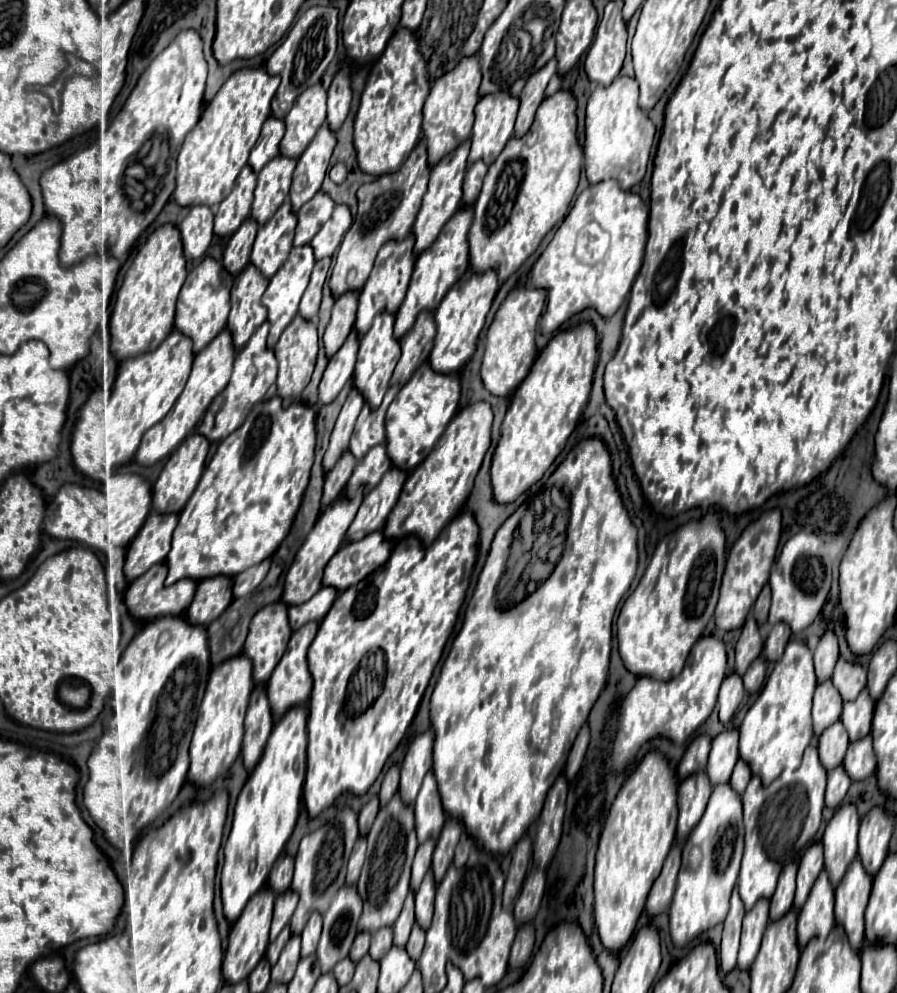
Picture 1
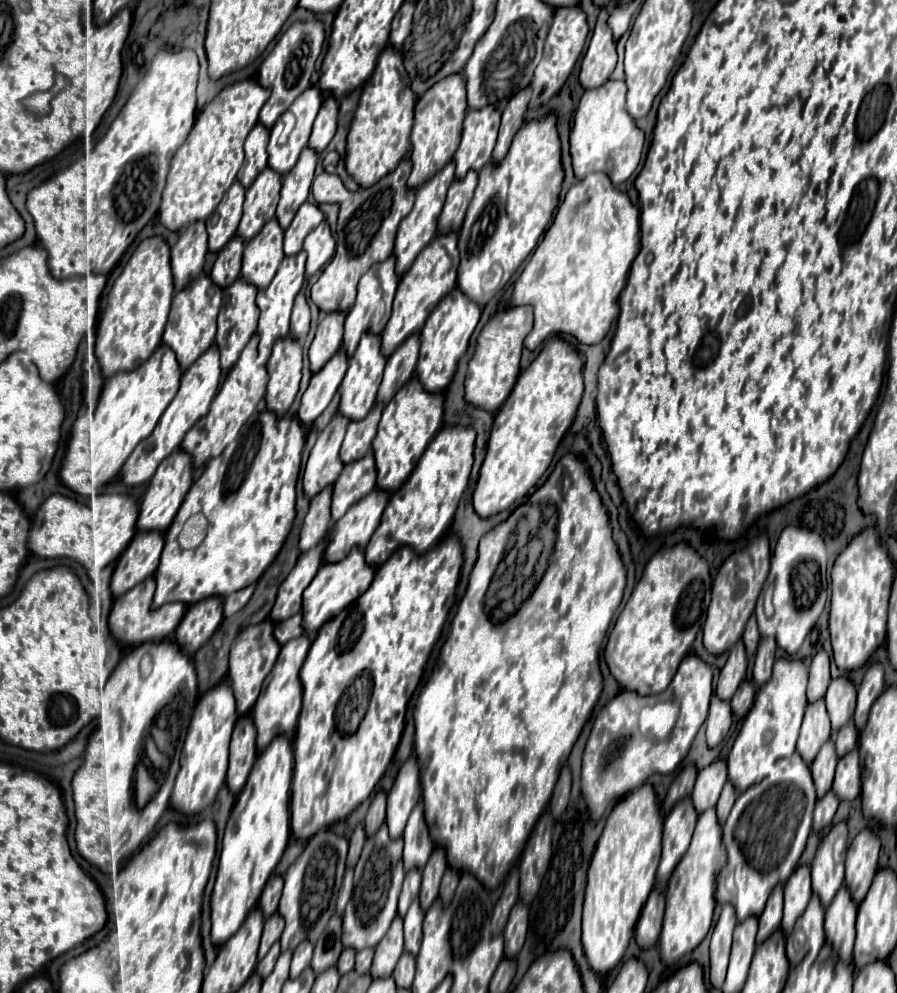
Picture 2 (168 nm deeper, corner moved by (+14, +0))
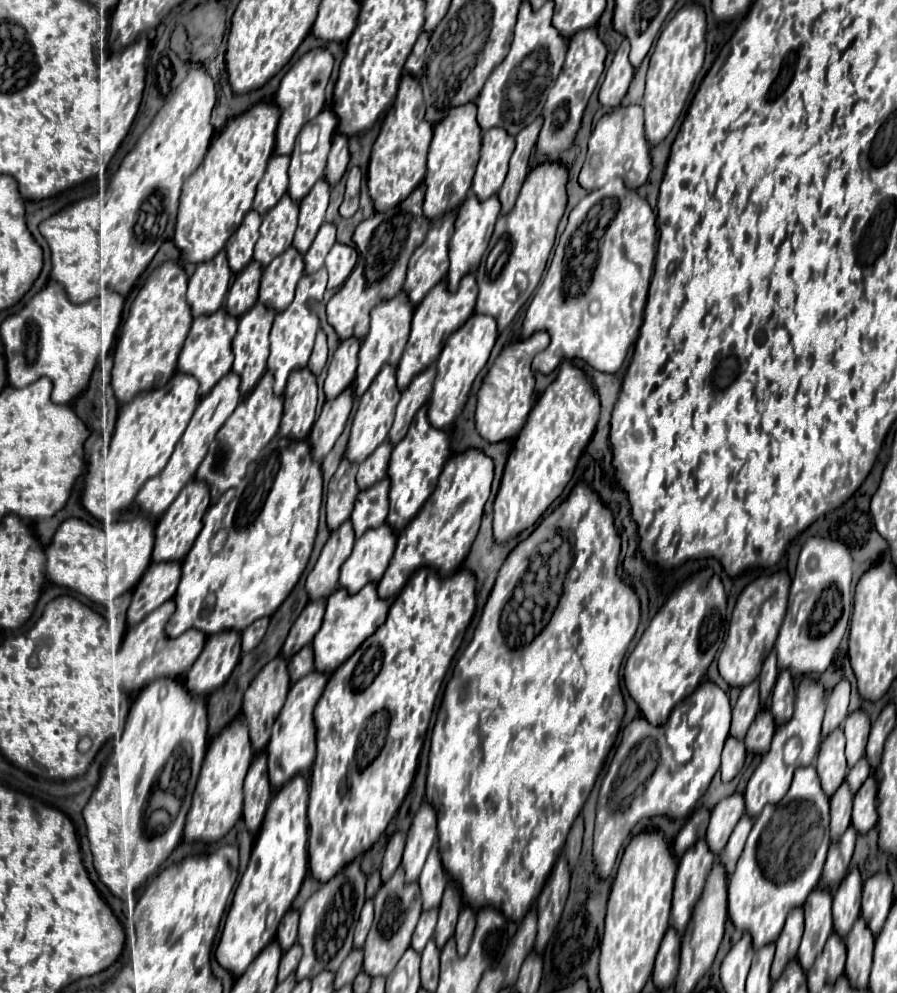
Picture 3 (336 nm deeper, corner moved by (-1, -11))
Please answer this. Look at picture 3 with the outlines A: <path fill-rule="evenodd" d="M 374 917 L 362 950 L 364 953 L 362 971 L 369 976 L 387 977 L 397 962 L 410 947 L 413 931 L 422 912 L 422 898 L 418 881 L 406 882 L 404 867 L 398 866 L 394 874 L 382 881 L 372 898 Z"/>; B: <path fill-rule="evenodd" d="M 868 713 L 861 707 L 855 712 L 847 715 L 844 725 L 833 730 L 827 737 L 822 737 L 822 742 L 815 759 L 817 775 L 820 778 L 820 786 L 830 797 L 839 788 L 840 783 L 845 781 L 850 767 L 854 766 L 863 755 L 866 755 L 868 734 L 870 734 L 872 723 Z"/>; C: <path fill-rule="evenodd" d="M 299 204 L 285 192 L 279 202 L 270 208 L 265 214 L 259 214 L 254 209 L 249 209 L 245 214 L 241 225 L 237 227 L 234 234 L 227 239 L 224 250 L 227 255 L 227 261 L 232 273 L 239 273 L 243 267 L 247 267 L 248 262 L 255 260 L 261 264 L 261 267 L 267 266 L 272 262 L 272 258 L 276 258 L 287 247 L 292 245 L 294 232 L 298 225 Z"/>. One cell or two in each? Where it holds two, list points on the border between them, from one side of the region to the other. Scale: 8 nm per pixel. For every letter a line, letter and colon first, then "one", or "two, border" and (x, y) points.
A: one
B: two, border (842, 727), (845, 738), (844, 756), (849, 767)
C: two, border (262, 215), (259, 235), (253, 247), (252, 257), (254, 259)

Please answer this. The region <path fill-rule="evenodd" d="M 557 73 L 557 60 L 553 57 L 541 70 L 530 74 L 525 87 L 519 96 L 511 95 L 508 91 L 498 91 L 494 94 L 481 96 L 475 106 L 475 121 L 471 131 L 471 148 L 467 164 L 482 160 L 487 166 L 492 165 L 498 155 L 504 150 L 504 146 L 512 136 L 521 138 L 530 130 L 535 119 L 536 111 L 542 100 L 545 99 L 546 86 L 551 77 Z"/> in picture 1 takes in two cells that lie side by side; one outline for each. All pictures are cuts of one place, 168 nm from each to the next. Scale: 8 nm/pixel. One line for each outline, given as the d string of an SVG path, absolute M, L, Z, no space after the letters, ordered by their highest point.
M553 57L541 67L541 70L530 74L529 79L526 80L525 87L519 94L519 110L513 133L515 138L521 138L530 130L538 106L545 99L546 86L556 73L557 60Z
M498 91L494 94L481 96L475 106L475 121L471 131L471 148L467 164L482 160L487 166L492 165L504 146L513 136L517 113L519 110L519 96L511 95L508 91Z

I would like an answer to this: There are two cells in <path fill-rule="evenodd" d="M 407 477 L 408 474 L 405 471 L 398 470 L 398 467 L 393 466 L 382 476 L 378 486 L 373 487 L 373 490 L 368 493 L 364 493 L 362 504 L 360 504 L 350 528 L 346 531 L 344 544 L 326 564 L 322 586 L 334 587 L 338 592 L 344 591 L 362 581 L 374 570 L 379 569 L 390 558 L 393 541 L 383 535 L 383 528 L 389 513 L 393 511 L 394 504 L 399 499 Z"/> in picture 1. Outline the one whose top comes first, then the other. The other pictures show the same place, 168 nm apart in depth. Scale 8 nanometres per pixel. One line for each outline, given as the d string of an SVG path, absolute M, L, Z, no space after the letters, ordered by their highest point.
M393 466L382 476L378 486L364 493L362 504L346 531L345 542L359 542L365 535L383 530L407 477L405 471Z
M383 530L365 535L359 542L344 542L323 571L322 586L344 591L379 569L390 558L393 541Z

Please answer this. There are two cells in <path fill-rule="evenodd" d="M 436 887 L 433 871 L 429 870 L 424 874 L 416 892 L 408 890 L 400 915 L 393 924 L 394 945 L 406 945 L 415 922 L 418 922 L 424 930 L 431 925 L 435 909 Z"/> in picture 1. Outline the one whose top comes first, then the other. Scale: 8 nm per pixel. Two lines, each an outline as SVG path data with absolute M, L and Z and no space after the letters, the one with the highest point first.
M429 870L424 874L419 889L415 892L415 922L424 930L428 929L432 922L436 887L433 871Z
M408 890L400 915L393 924L393 944L405 946L415 923L415 892Z

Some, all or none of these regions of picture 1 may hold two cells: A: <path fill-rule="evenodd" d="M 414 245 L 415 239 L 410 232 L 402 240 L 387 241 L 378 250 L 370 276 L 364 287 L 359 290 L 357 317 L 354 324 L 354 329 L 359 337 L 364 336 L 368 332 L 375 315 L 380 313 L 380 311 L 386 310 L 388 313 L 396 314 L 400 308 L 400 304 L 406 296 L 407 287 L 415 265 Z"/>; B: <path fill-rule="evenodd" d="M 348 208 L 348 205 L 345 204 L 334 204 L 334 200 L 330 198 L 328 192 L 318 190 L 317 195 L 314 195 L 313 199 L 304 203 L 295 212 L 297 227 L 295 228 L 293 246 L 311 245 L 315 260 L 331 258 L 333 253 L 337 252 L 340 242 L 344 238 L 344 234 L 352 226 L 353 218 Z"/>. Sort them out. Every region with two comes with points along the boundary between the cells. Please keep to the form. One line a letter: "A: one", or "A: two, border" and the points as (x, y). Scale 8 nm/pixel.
A: one
B: two, border (335, 204), (331, 214), (319, 227), (309, 243)

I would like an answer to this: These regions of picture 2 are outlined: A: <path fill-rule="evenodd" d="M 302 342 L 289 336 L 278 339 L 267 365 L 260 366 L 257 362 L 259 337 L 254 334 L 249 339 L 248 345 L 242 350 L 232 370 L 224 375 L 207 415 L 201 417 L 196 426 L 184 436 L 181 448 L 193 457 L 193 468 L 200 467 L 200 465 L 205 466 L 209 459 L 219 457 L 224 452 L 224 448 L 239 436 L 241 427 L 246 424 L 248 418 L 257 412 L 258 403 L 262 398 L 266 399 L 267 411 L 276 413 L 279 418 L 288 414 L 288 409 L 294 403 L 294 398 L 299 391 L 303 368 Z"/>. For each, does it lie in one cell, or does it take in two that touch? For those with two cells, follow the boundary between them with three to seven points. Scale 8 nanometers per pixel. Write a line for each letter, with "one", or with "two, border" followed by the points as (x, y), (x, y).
A: two, border (265, 366), (268, 376), (264, 393), (265, 397)

